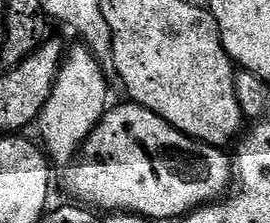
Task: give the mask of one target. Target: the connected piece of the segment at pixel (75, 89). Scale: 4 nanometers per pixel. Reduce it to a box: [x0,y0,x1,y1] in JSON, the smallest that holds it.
[38,45,110,169]

